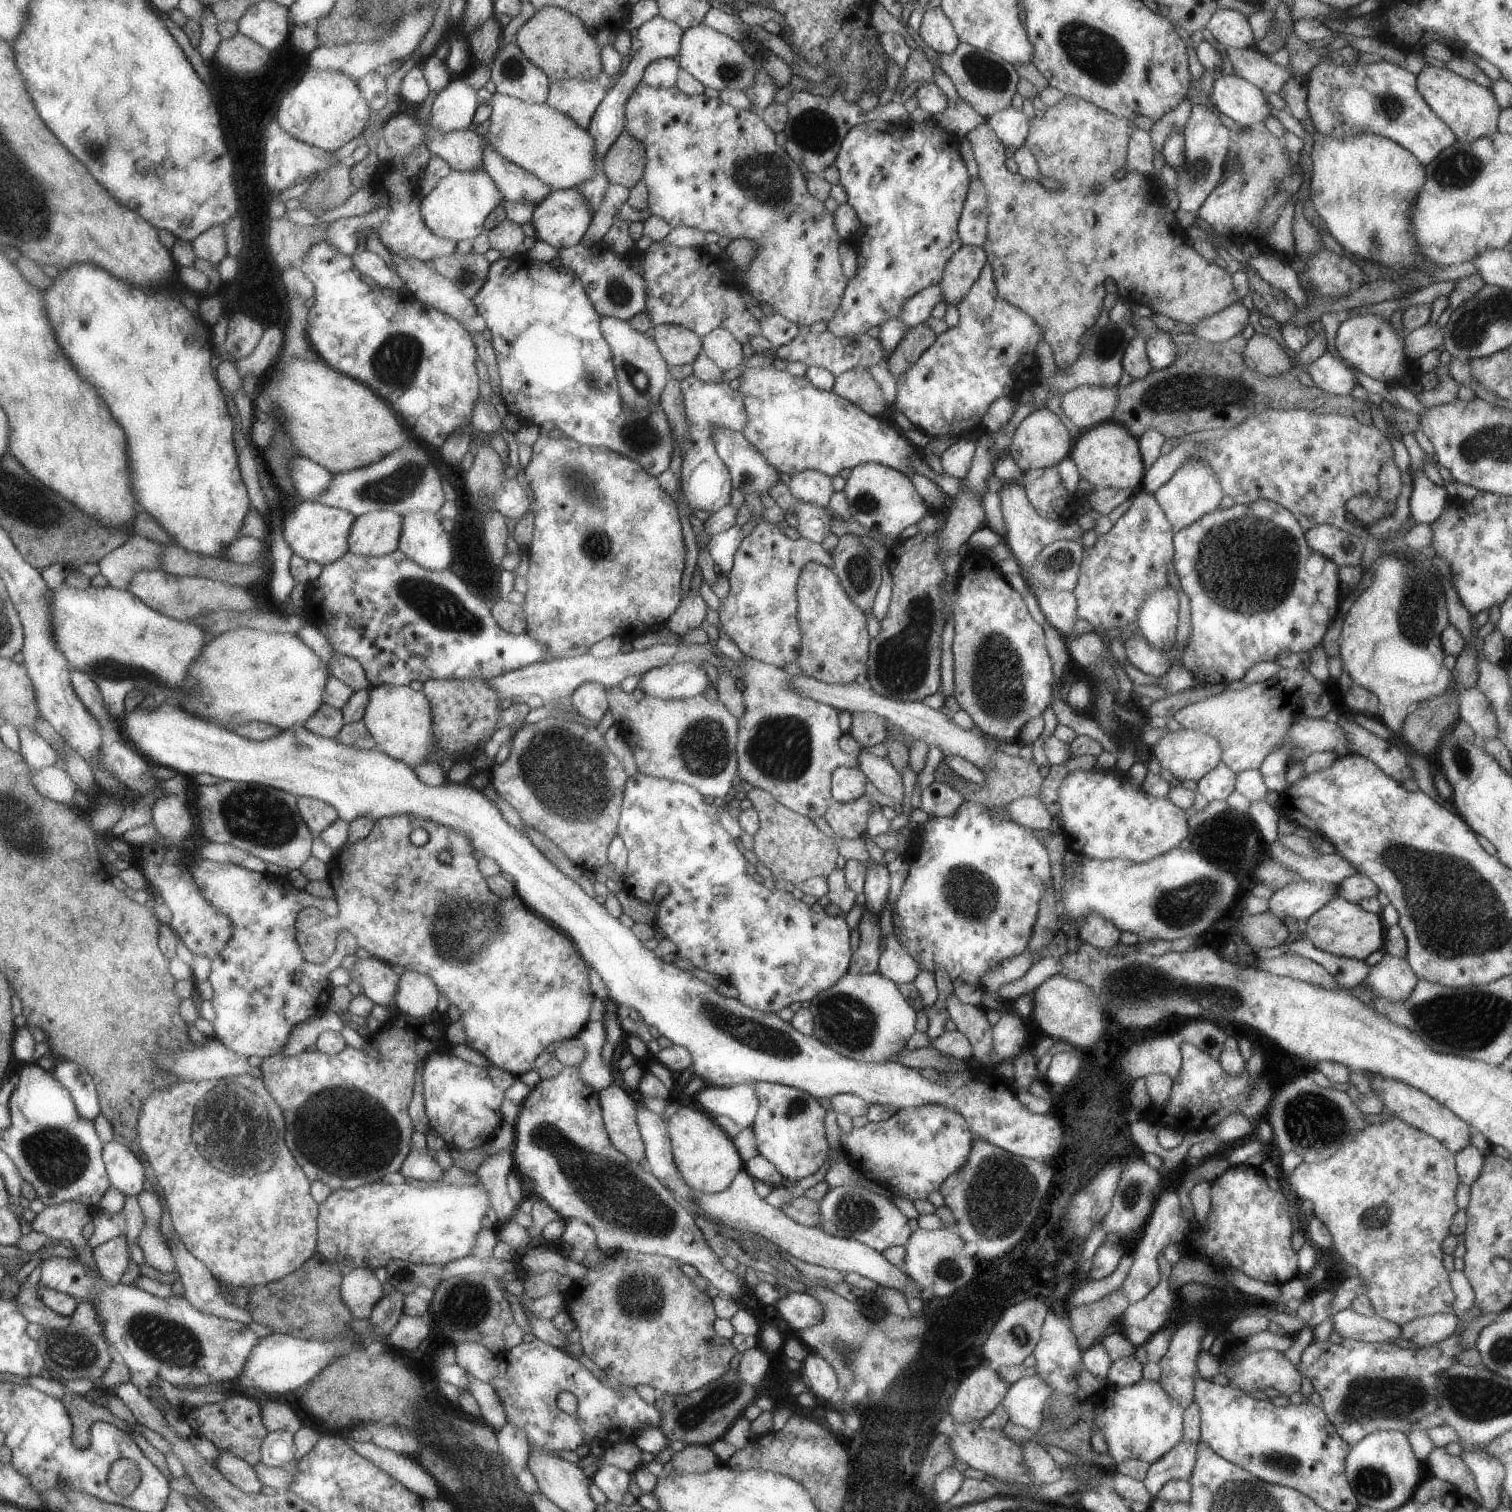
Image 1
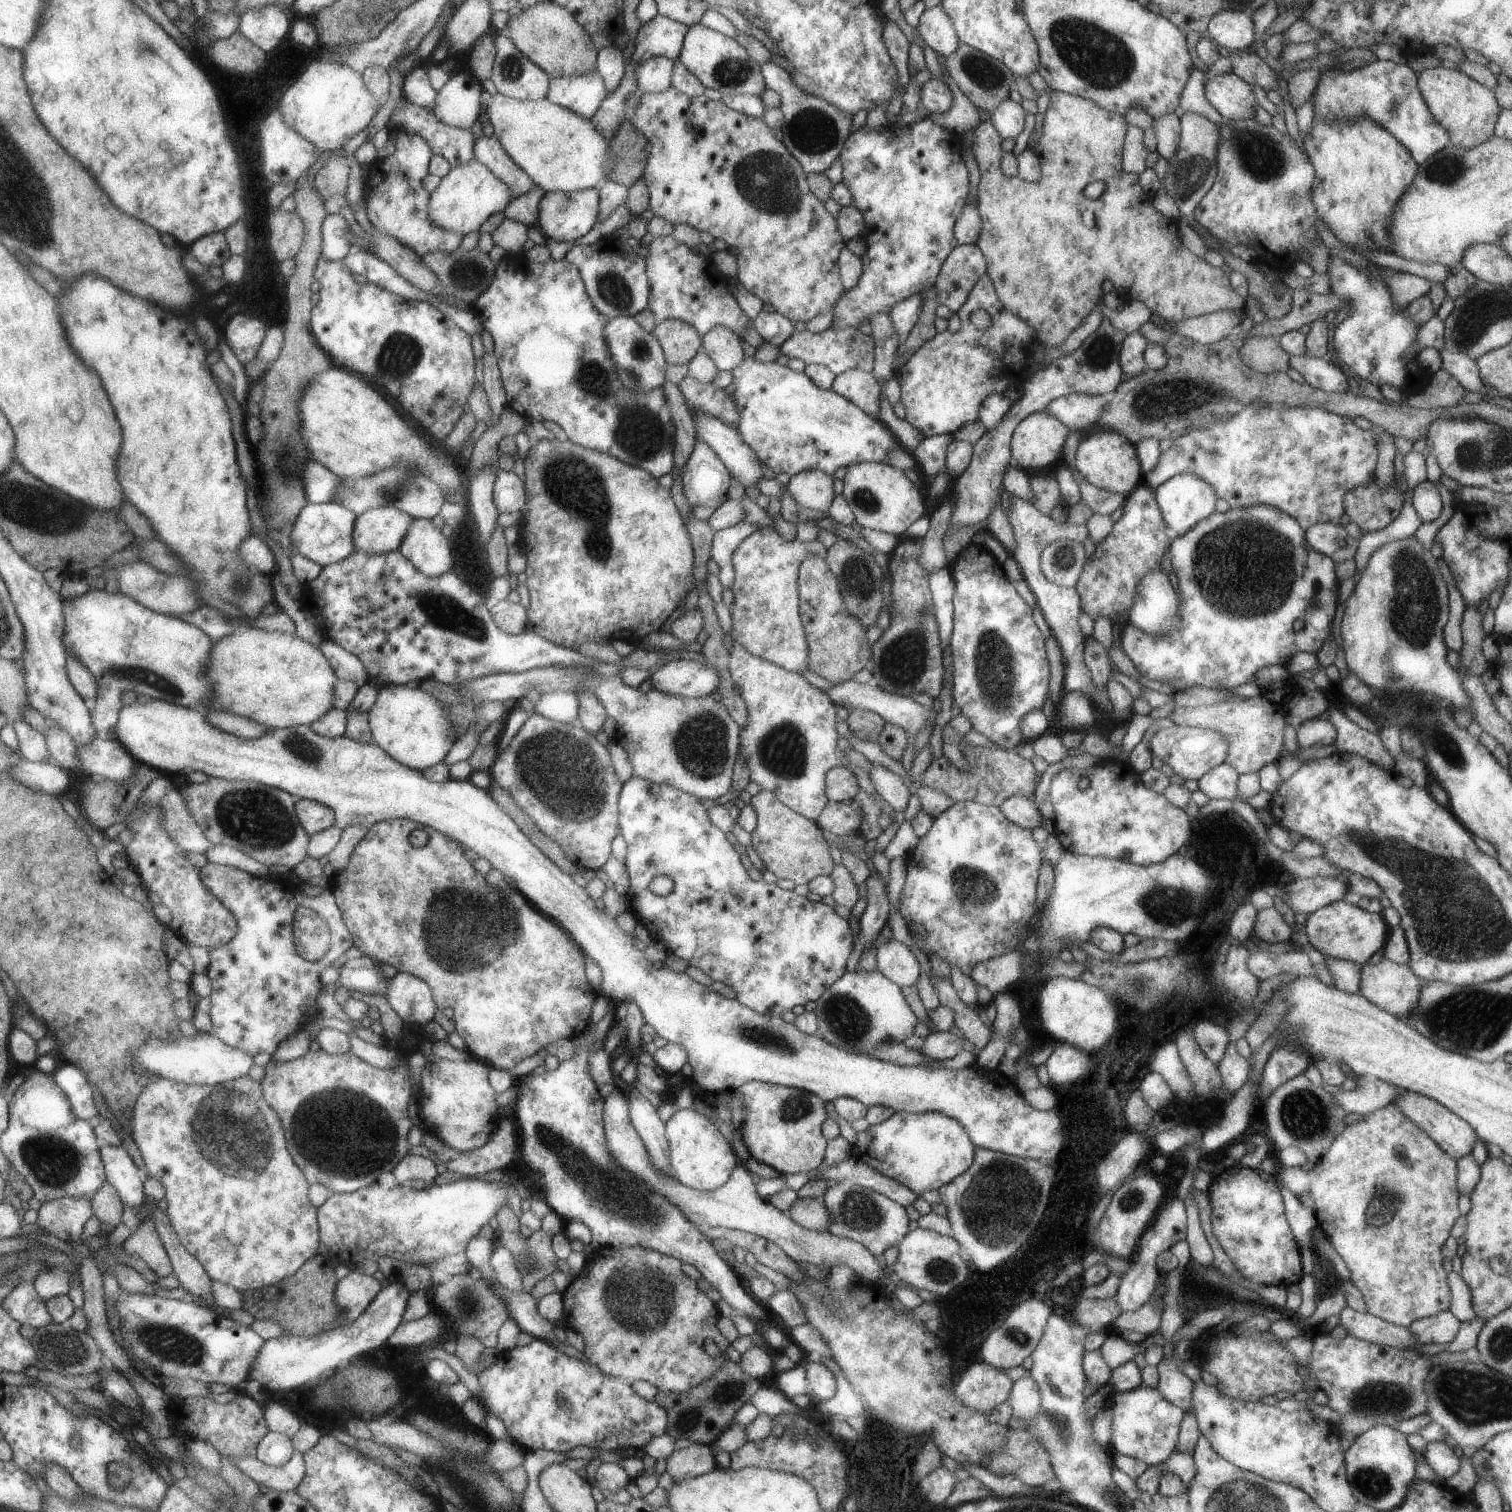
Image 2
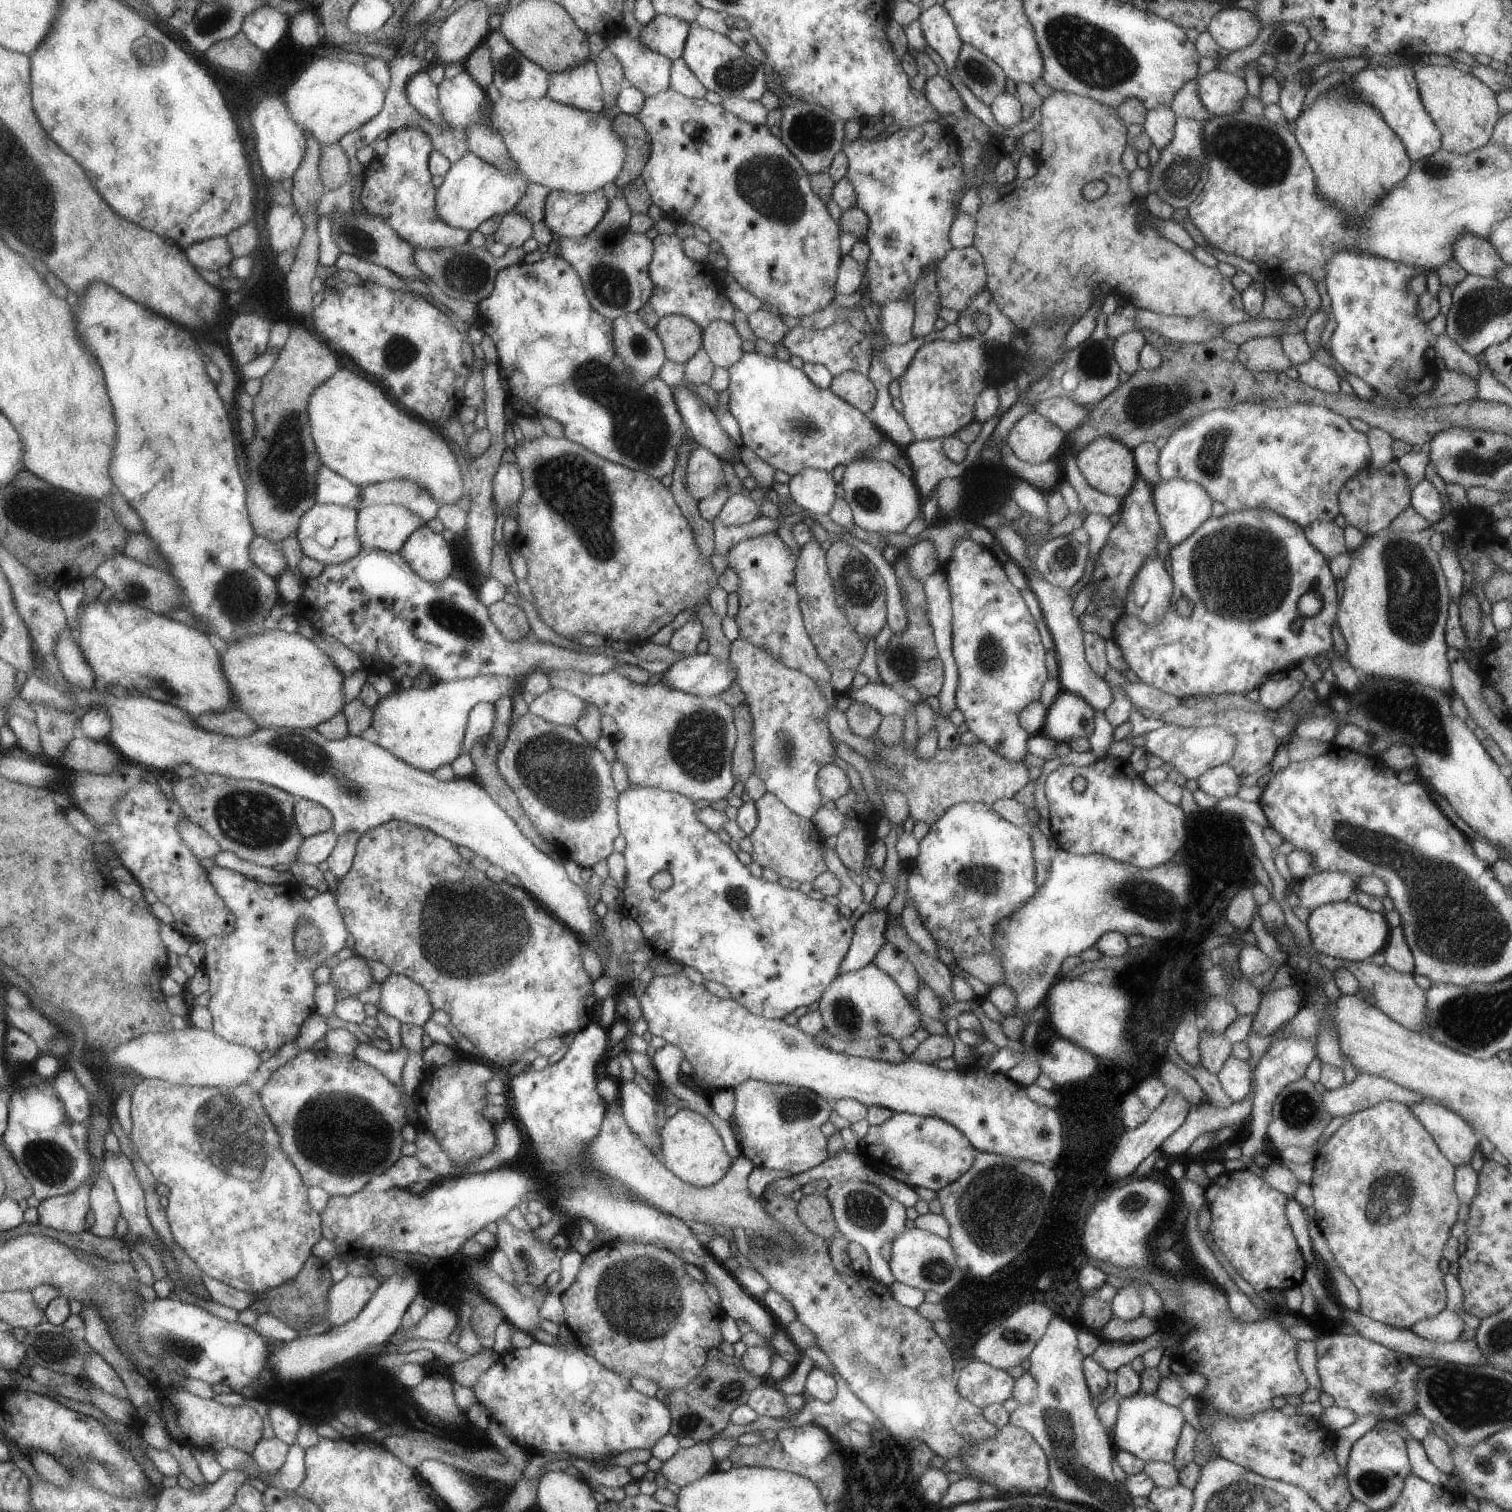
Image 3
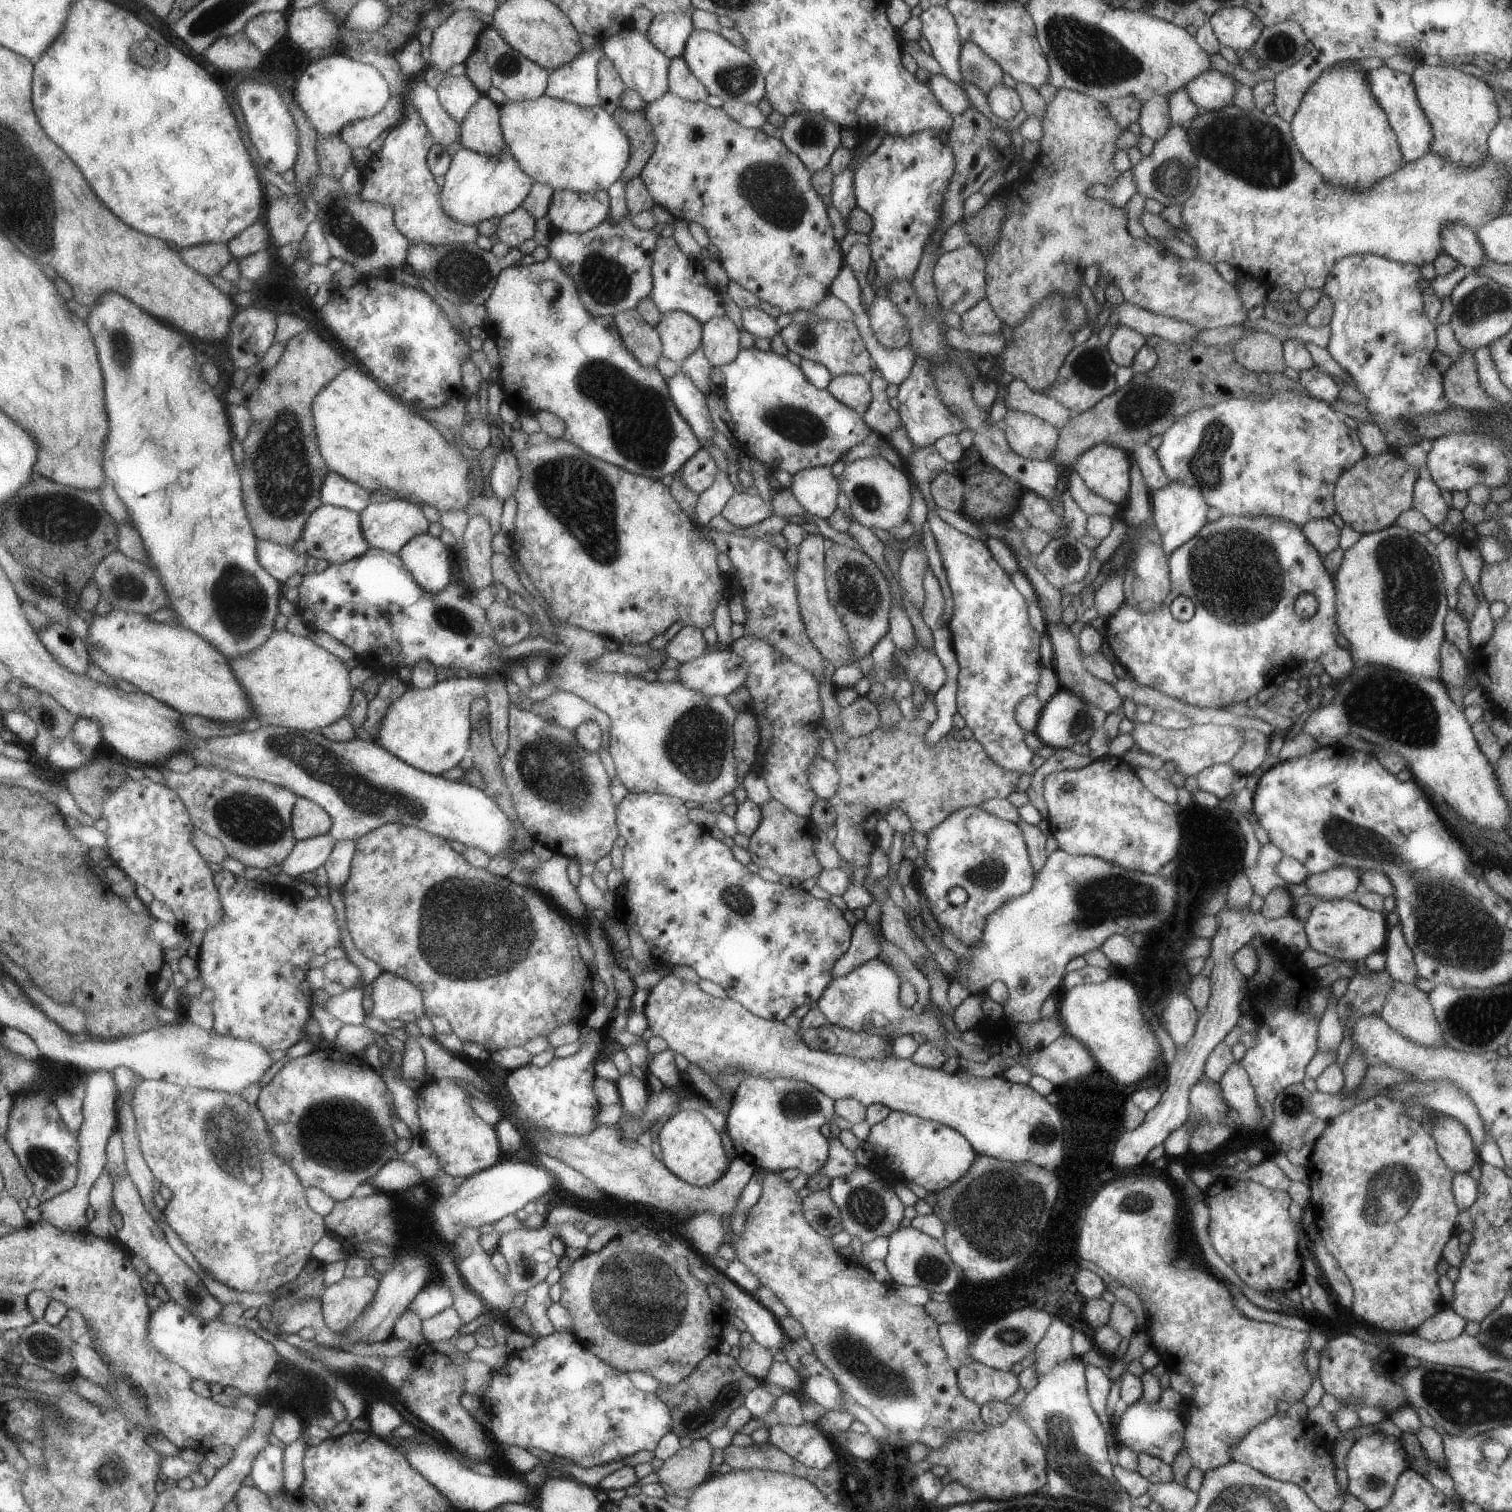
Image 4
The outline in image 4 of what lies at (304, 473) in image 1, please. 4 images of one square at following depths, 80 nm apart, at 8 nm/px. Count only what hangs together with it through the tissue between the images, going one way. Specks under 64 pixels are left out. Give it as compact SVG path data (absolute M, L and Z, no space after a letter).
M334 471L326 473L320 489L324 505L346 507L359 513L371 503L370 491Z

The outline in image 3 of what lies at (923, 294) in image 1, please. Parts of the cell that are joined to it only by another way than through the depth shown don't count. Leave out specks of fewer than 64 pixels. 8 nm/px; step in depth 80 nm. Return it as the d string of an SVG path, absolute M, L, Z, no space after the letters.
M900 299L887 302L881 307L881 327L892 345L902 345L913 338L915 321L915 300Z

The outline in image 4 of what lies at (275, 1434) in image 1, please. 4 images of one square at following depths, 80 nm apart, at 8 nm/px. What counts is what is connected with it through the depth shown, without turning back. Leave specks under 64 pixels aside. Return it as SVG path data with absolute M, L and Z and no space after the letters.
M268 1442L254 1457L250 1476L256 1487L268 1496L283 1488L283 1452L280 1446Z

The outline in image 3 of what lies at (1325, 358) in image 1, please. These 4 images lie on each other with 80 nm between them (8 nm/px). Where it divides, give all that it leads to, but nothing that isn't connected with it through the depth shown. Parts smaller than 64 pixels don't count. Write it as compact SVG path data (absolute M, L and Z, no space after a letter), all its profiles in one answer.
M1314 356L1294 367L1299 372L1299 379L1308 386L1330 394L1340 390L1340 381L1343 378L1332 367L1319 362Z

